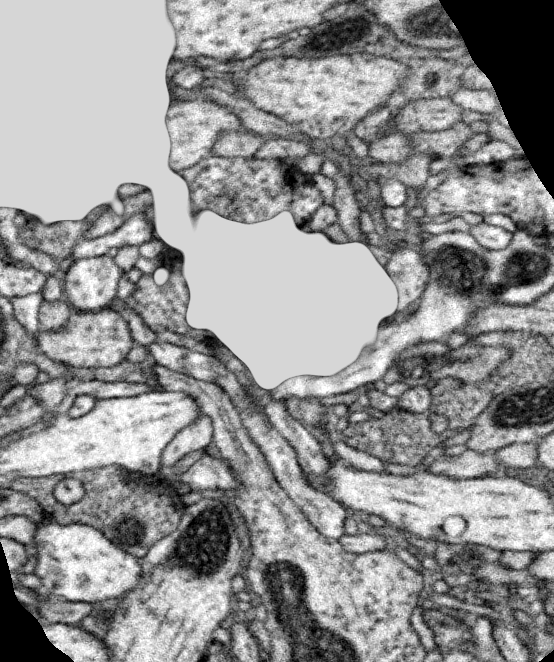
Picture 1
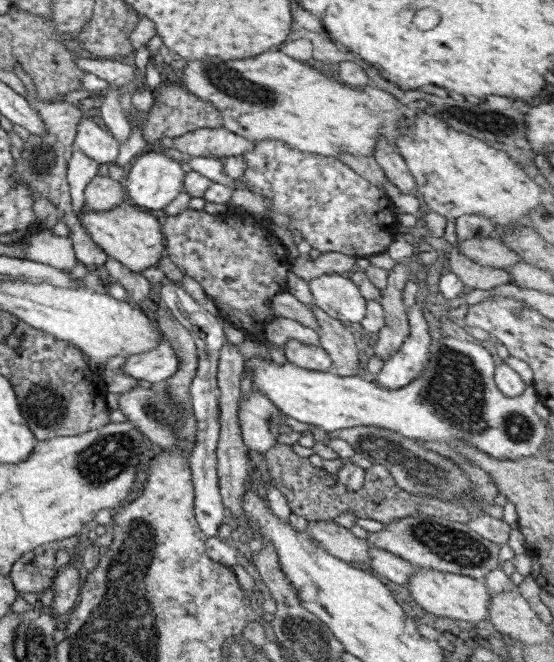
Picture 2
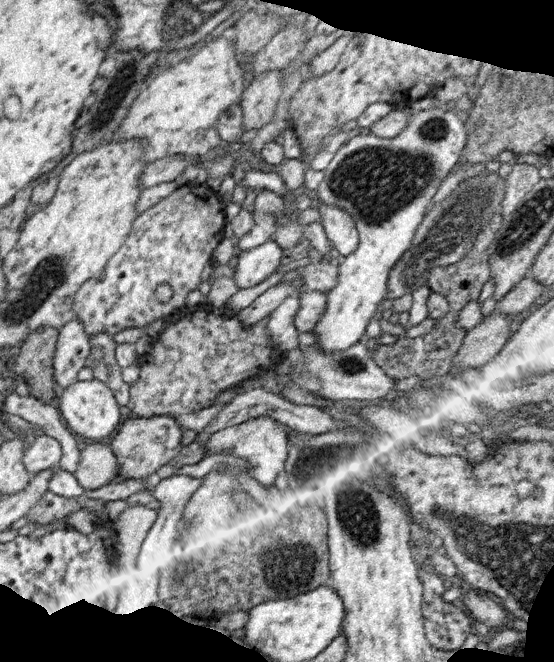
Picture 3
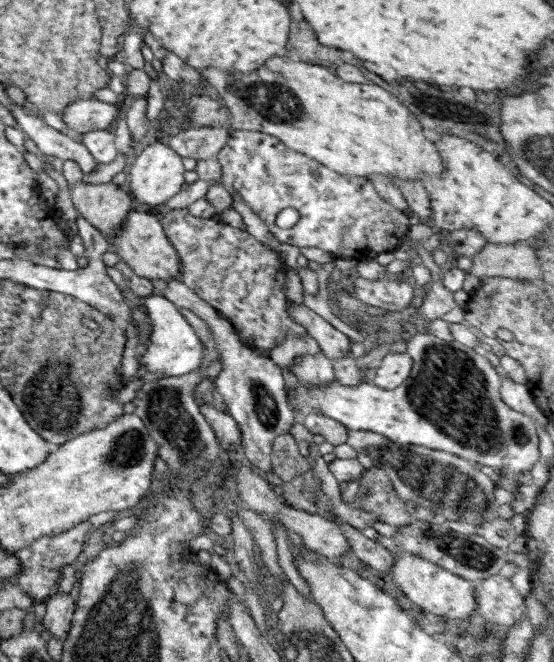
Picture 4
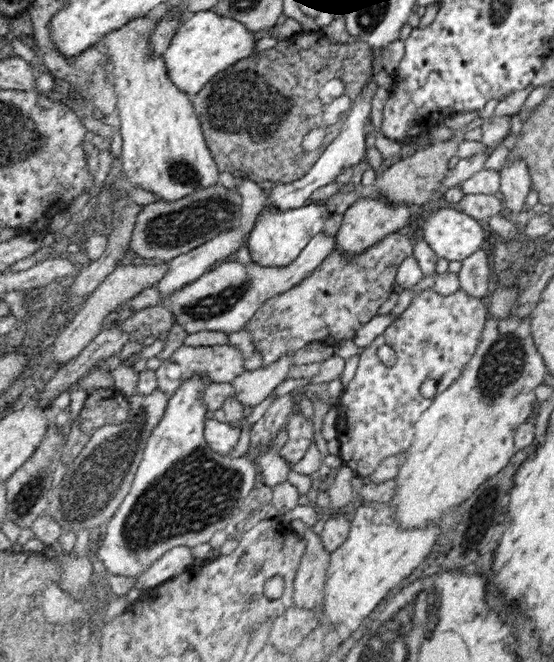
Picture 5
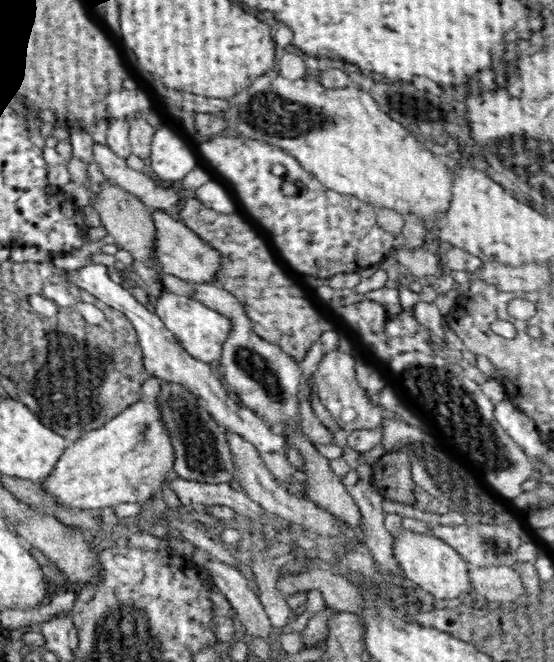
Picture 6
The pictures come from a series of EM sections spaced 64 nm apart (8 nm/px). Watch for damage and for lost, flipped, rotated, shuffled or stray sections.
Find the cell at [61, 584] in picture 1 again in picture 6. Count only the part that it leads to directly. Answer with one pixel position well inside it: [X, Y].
[17, 445]

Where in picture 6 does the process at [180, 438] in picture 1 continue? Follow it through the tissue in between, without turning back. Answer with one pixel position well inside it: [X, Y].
[203, 333]

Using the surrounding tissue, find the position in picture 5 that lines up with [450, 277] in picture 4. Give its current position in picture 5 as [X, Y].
[307, 510]

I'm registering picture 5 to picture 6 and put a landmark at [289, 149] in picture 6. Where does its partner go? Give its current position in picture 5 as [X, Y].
[465, 382]

